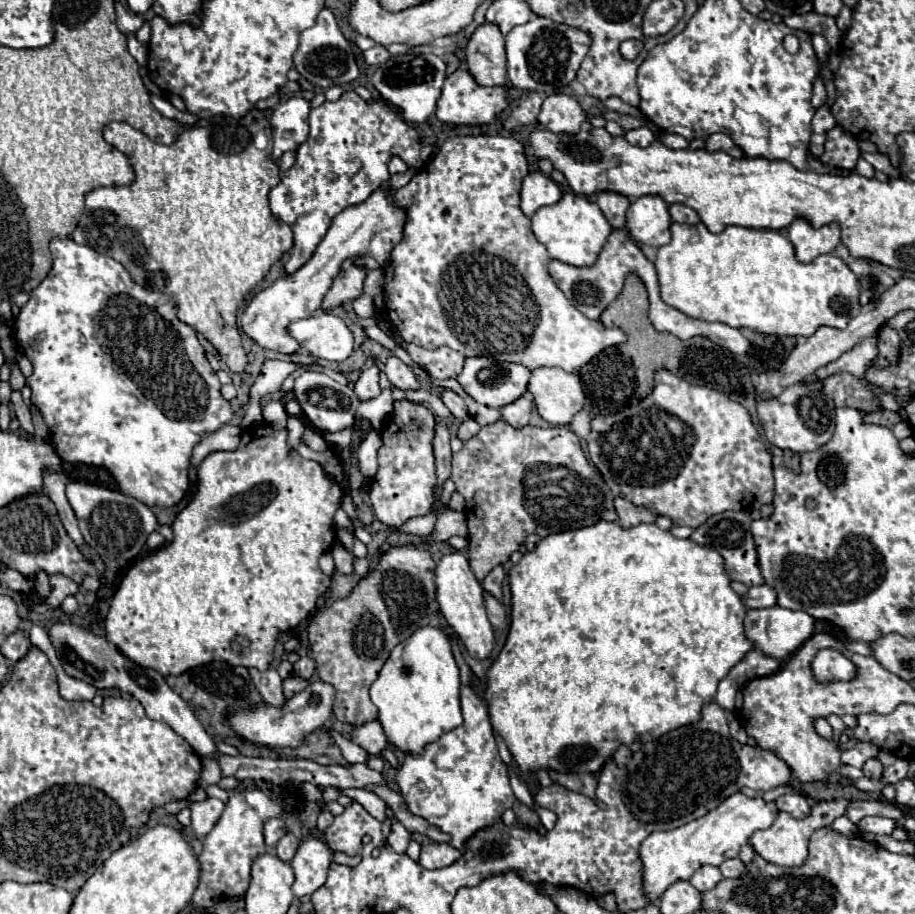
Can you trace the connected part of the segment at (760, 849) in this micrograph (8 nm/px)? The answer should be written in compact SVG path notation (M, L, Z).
M836 799L836 801L818 801L810 813L804 817L804 819L794 819L790 813L786 811L780 811L776 821L764 829L764 831L756 831L752 837L750 837L750 845L754 847L754 851L758 855L762 855L766 861L774 863L774 865L786 865L786 867L798 867L806 861L808 857L808 841L810 841L810 835L820 829L820 827L828 827L836 817L844 815L844 809L848 807L848 801L846 799Z

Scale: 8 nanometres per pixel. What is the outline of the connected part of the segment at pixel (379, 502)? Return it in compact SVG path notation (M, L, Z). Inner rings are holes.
M394 401L394 411L388 423L382 427L382 447L378 449L378 473L372 481L370 503L374 515L388 527L398 527L412 517L428 515L434 501L434 439L436 419L432 409L422 403L412 401Z

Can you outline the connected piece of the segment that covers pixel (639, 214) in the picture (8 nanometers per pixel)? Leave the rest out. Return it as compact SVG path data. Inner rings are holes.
M656 195L634 199L626 211L626 227L640 245L666 245L670 241L670 223L668 205Z

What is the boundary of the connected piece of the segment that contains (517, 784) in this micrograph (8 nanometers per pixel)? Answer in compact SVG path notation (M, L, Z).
M510 773L510 783L512 783L512 791L514 791L516 799L518 799L520 803L524 803L526 807L534 809L534 801L532 801L532 795L530 795L526 783L524 783L516 773Z

